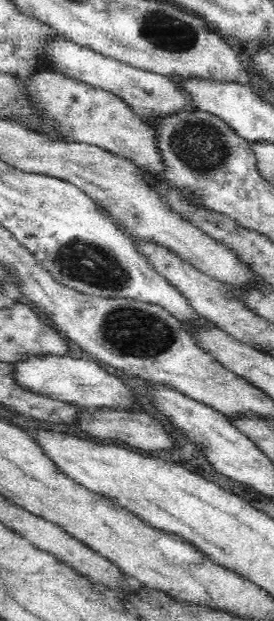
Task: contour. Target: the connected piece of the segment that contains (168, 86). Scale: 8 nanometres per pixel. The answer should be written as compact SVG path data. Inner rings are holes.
M55 40L50 45L49 60L50 65L55 66L57 71L67 71L74 80L118 95L138 116L147 118L147 121L167 120L173 116L182 116L182 113L190 114L199 111L198 105L195 105L193 93L190 93L189 89L183 89L171 78L132 68L129 64L122 64L117 60L101 56L91 51L91 48L77 45L71 40Z

